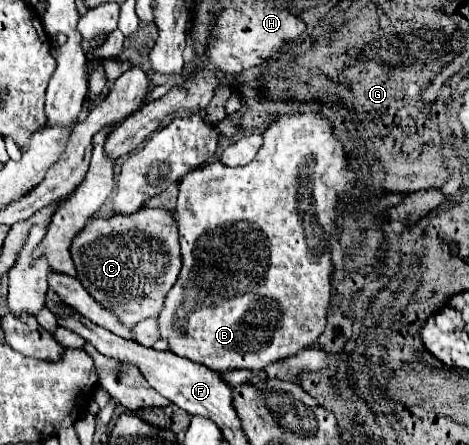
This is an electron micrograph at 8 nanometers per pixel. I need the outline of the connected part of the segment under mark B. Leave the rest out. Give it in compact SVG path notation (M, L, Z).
M294 112L284 114L278 120L274 120L266 132L262 134L264 142L256 154L256 158L246 166L230 168L222 164L220 160L214 160L210 164L204 164L190 174L186 174L180 180L180 192L178 192L178 228L180 228L180 246L182 246L182 270L178 276L178 282L166 296L166 306L162 314L158 316L162 338L170 342L170 352L190 358L198 364L210 366L212 370L230 370L230 368L248 368L248 370L266 370L270 364L298 354L302 348L314 344L318 336L322 334L326 326L326 314L328 314L328 302L330 302L330 280L332 280L332 244L330 236L336 232L336 218L340 212L340 204L346 200L346 194L356 186L358 176L348 164L348 150L344 148L342 140L336 136L332 122L324 118L318 112Z

